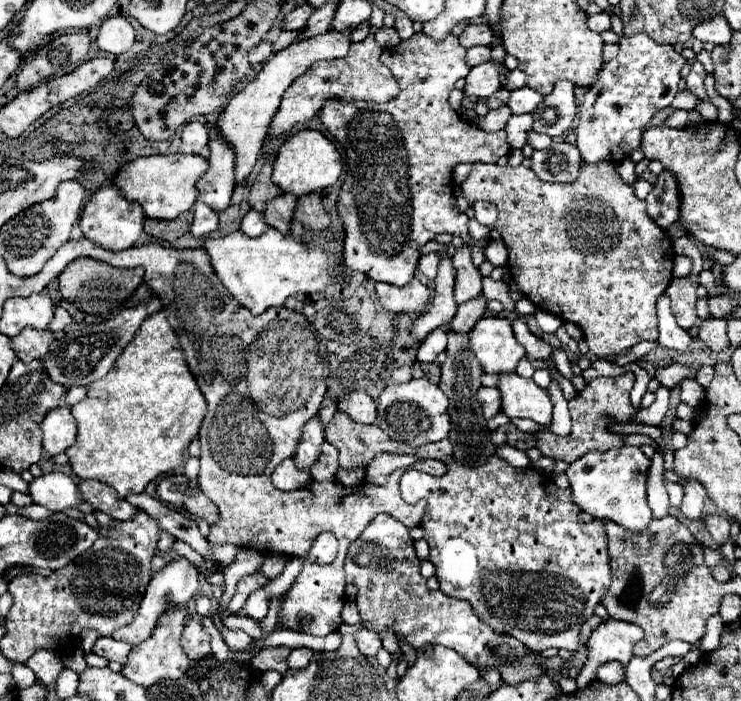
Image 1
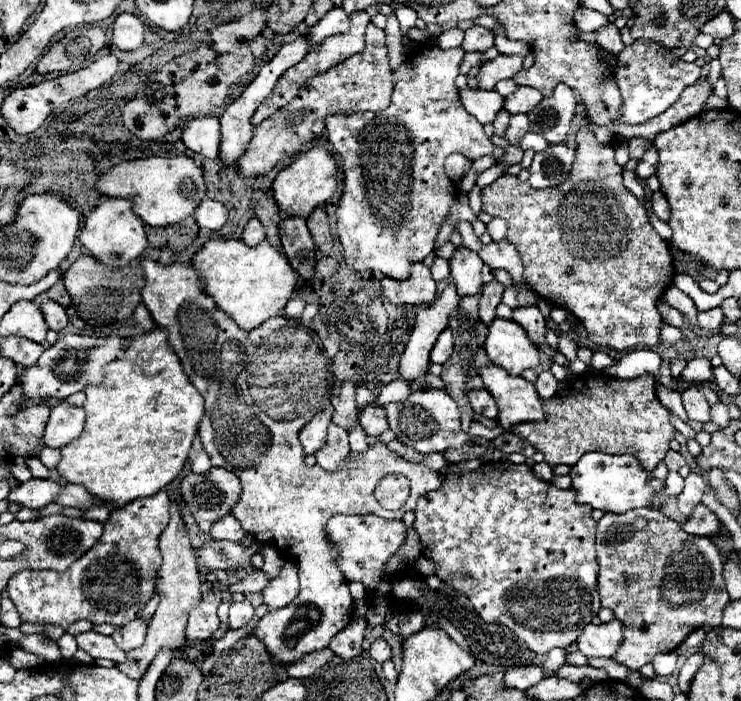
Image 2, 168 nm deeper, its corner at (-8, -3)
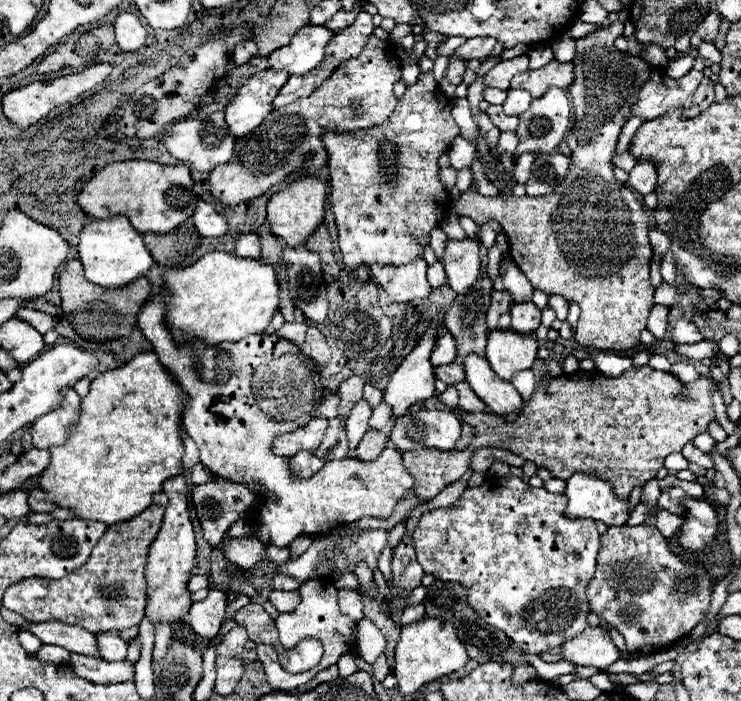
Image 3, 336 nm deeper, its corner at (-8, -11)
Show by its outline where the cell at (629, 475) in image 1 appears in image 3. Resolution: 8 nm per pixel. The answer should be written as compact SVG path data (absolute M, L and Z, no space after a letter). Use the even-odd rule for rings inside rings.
M576 474L566 480L566 516L592 518L606 526L622 526L628 520L628 500L618 500L606 480Z

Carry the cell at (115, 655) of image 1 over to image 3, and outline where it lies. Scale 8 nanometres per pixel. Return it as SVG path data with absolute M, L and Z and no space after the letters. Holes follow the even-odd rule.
M52 620L52 622L42 622L42 624L30 622L28 630L34 636L38 636L44 644L56 644L56 646L62 646L68 652L76 652L76 654L100 656L94 634L90 634L84 628Z

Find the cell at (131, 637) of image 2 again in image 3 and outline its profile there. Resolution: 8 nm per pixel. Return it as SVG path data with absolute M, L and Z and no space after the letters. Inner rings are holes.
M96 632L96 642L98 642L98 652L104 660L108 662L116 662L116 660L124 660L128 644L124 640L120 640L118 634L112 632Z

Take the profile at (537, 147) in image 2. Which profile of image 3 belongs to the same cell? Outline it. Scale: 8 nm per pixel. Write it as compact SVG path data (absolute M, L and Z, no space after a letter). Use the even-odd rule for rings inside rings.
M500 132L498 140L498 154L514 154L518 146L518 136L514 132Z

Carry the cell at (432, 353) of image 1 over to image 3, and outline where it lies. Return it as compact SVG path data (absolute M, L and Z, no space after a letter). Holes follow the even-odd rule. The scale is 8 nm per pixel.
M444 332L442 336L438 336L436 344L434 344L434 350L432 350L432 364L434 366L442 366L442 364L452 364L456 360L456 342L452 338L450 332Z

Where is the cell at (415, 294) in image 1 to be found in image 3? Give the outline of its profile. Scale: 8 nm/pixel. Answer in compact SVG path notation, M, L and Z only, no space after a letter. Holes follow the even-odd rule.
M418 258L412 264L394 266L394 268L372 264L370 274L396 302L410 302L416 298L426 298L432 290L426 280L424 258Z

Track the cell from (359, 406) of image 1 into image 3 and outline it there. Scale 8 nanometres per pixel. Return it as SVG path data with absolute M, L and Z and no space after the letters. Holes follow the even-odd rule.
M368 430L362 438L362 442L358 444L356 452L358 452L358 460L376 460L380 456L380 452L386 448L386 442L388 442L388 436L380 430Z

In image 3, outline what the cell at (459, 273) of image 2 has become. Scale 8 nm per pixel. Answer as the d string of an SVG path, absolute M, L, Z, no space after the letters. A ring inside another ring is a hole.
M472 238L450 240L444 248L444 270L454 292L466 292L480 276L478 242Z

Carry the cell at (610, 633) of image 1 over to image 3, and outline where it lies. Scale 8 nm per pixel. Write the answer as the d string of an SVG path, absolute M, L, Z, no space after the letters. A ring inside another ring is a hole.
M588 626L578 636L566 640L560 646L560 656L572 664L592 666L598 670L606 670L620 658L618 648L604 626Z

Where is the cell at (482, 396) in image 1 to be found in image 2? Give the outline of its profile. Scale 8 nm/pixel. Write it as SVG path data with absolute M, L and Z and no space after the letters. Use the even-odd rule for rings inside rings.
M470 390L468 392L470 404L474 406L474 410L486 418L496 418L498 416L498 406L496 400L490 396L490 392L486 390Z

